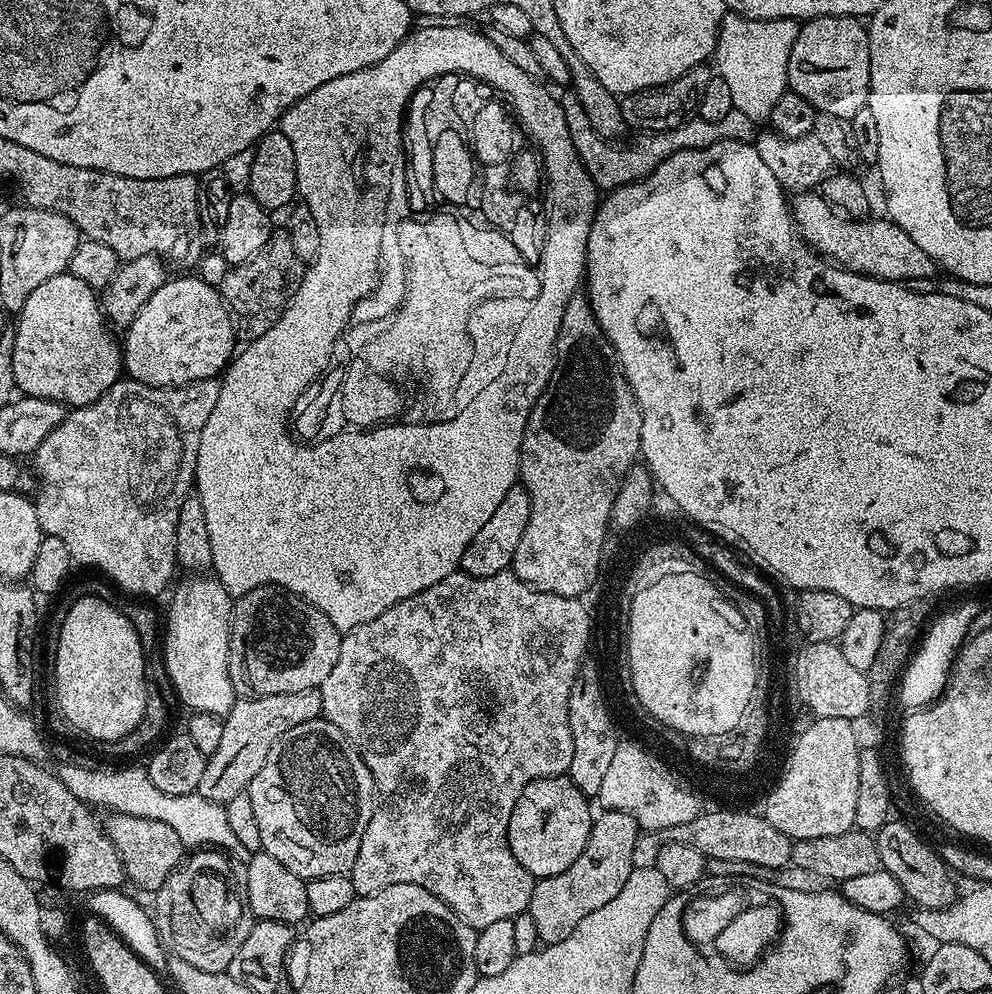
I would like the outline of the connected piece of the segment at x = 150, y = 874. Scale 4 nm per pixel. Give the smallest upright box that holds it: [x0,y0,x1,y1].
[106,812,186,894]

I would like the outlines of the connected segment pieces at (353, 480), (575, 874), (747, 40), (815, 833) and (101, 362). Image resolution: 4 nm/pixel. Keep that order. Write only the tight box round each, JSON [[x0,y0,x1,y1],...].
[[194,22,598,634],[527,811,641,945],[714,14,794,122],[762,718,860,841],[14,271,124,408]]

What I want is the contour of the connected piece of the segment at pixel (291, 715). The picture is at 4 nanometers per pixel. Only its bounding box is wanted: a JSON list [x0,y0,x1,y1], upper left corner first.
[196,688,322,804]

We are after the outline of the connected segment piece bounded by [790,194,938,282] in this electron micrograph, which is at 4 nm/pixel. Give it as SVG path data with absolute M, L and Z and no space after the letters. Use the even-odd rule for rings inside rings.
M819 194L797 195L790 207L796 228L808 247L831 263L847 268L849 272L893 282L932 280L937 275L935 272L938 272L938 266L929 258L926 250L922 250L922 246L918 246L918 242L914 242L914 238L906 234L906 230L887 218L849 220L831 204L827 204Z

